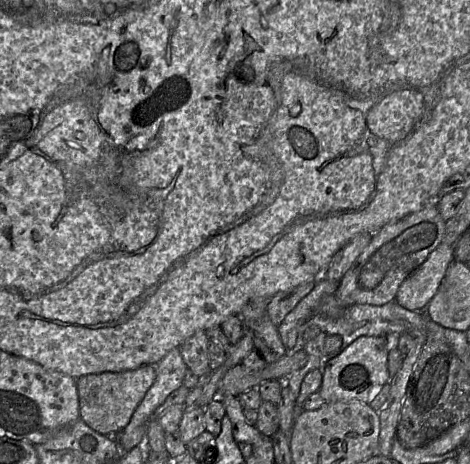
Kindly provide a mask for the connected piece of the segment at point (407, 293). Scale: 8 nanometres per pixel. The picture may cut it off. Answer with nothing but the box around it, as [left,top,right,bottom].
[396,244,454,312]

